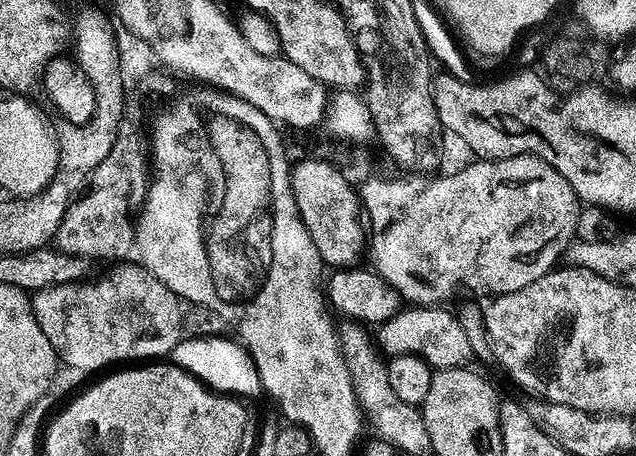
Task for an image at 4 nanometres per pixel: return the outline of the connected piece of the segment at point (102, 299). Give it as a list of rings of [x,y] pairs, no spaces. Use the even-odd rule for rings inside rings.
[[[126,264],[121,269],[120,268],[114,269],[111,278],[108,278],[106,280],[100,280],[97,282],[97,284],[88,284],[89,282],[75,282],[71,284],[53,284],[53,286],[51,287],[43,288],[40,291],[37,291],[35,295],[31,297],[32,309],[34,310],[34,314],[36,315],[36,321],[38,321],[39,324],[42,326],[42,334],[46,334],[46,338],[50,338],[50,346],[54,346],[54,350],[56,351],[57,357],[59,357],[59,359],[63,361],[63,363],[65,360],[65,362],[68,363],[70,367],[77,368],[77,370],[80,372],[96,372],[99,370],[99,368],[109,367],[108,369],[111,369],[113,366],[116,366],[116,365],[111,366],[111,364],[116,364],[119,362],[119,360],[128,360],[124,362],[148,362],[151,361],[153,358],[164,358],[167,357],[169,354],[171,354],[174,348],[178,346],[178,342],[185,335],[184,316],[182,313],[180,313],[180,307],[182,307],[182,301],[180,297],[175,296],[175,294],[171,292],[171,290],[169,290],[169,288],[167,288],[166,285],[164,285],[164,283],[159,280],[159,278],[152,275],[151,273],[148,273],[147,271],[141,270],[139,267],[137,268],[138,269]]]

